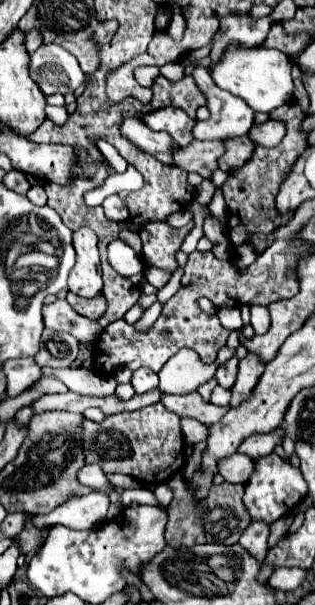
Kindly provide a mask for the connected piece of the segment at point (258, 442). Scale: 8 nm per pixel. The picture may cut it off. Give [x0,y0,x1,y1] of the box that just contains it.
[237,429,283,459]

